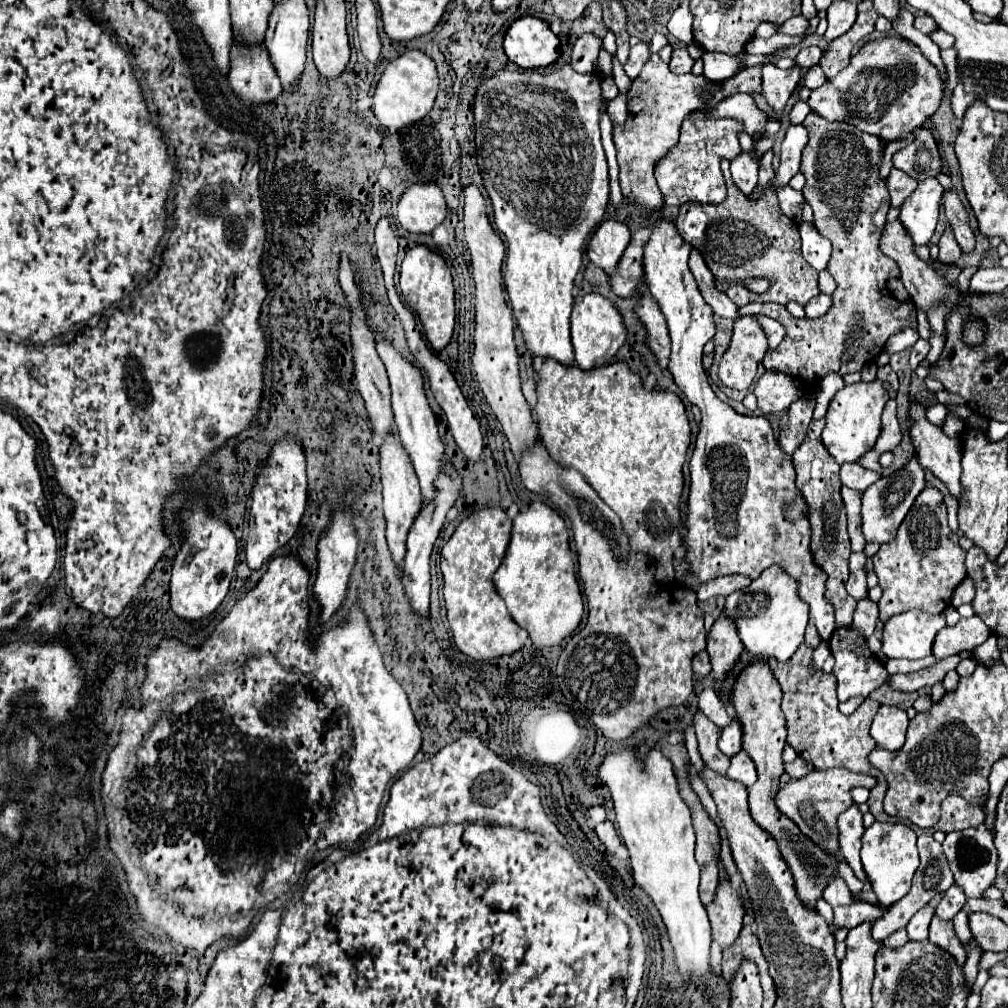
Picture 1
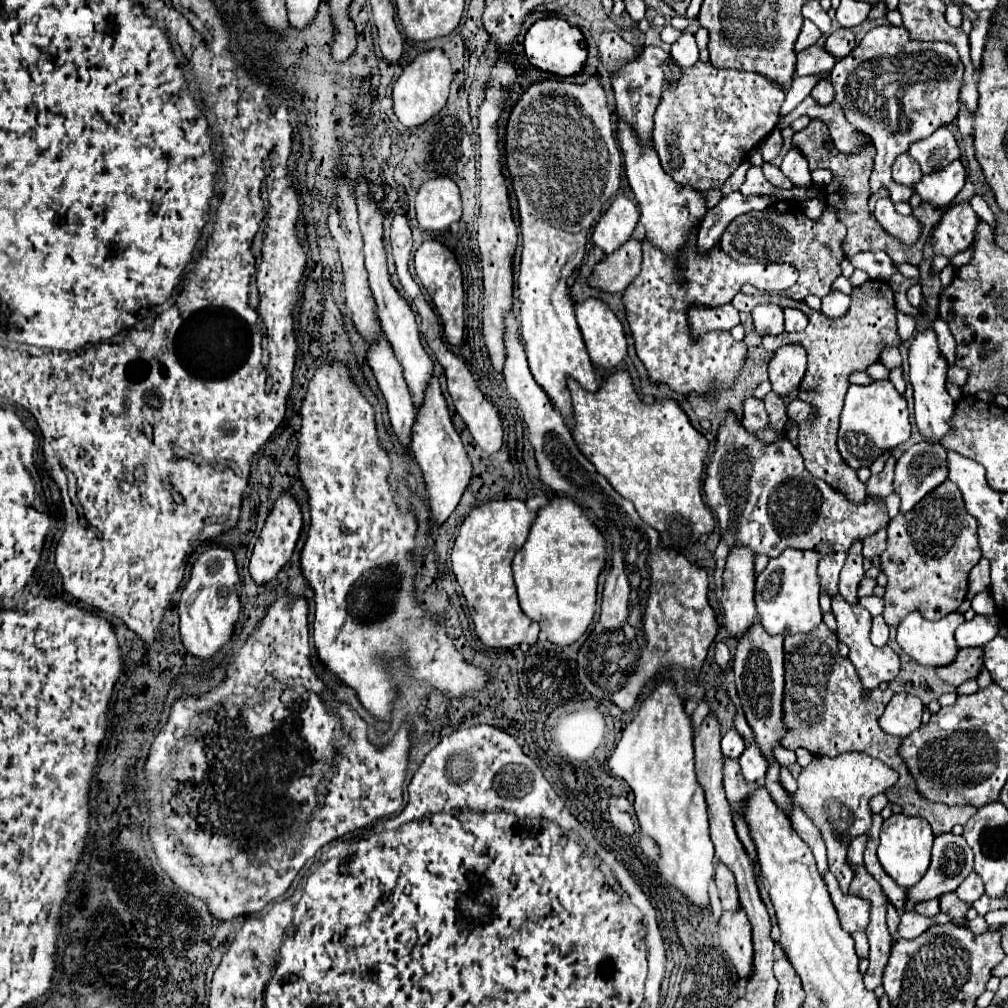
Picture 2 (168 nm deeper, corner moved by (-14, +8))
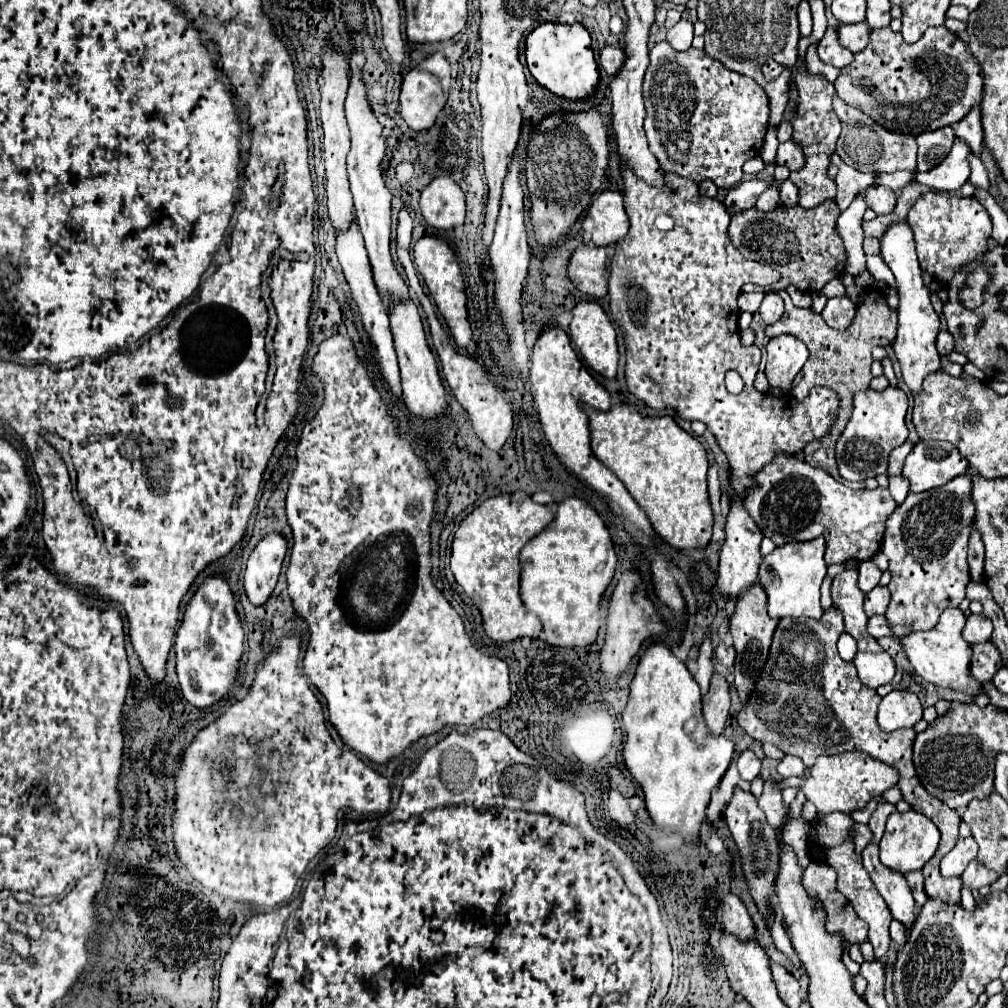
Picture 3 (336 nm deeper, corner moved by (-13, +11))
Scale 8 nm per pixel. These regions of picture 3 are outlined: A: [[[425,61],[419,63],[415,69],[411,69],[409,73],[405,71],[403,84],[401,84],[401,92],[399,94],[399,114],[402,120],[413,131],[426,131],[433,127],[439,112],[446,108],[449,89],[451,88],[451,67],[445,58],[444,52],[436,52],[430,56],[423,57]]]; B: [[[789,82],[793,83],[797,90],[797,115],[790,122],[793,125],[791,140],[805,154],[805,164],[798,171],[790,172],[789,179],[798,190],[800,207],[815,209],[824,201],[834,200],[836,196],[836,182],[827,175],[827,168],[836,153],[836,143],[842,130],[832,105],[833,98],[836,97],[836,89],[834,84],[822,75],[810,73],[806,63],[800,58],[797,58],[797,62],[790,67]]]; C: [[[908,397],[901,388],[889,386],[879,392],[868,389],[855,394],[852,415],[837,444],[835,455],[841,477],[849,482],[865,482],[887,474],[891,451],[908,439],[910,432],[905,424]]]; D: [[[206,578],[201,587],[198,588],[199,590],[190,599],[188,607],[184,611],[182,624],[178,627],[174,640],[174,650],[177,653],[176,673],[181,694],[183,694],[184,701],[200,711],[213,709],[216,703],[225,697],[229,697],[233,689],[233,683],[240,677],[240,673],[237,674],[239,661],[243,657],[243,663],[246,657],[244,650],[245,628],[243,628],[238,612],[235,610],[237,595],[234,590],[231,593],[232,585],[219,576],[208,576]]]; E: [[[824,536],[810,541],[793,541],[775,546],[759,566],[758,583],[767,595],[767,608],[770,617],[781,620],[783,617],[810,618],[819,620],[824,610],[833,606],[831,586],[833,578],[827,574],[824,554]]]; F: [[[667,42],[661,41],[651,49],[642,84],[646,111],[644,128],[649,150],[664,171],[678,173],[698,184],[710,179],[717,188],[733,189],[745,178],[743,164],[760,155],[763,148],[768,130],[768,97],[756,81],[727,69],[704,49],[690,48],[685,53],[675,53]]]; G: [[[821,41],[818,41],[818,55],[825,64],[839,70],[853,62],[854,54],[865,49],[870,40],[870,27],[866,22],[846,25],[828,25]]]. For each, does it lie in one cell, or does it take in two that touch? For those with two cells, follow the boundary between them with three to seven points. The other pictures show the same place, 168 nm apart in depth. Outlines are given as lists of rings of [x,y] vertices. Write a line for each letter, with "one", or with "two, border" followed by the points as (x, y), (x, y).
A: one
B: one
C: one
D: one
E: two, border (827, 574), (822, 579), (819, 587), (819, 604), (823, 610)
F: one
G: two, border (838, 26), (838, 40), (853, 54)

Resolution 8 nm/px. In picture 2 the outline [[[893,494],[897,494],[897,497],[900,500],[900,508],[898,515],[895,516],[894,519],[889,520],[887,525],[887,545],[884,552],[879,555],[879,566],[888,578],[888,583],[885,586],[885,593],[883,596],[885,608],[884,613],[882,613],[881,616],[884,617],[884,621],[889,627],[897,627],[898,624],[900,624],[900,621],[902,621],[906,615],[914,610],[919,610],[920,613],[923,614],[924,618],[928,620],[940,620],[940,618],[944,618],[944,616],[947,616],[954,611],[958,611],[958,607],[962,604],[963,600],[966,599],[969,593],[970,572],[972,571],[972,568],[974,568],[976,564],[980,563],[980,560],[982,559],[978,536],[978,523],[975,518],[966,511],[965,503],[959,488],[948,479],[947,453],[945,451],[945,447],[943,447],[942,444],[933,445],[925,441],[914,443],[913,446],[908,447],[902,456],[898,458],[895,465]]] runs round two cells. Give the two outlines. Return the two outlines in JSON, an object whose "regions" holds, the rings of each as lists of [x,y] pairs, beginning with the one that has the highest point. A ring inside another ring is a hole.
{"regions":[[[[921,441],[914,443],[898,458],[893,479],[893,494],[897,494],[900,500],[900,515],[907,515],[912,508],[920,503],[928,493],[934,488],[940,486],[948,479],[947,453],[943,445],[933,445],[928,442]]],[[[947,479],[939,487],[924,496],[920,503],[907,515],[898,513],[887,525],[887,545],[880,557],[880,567],[887,576],[883,596],[885,608],[881,616],[889,627],[897,627],[900,621],[914,610],[919,610],[924,618],[936,621],[958,611],[958,607],[969,593],[969,575],[972,568],[982,559],[978,523],[965,507],[963,497],[956,484]]]]}

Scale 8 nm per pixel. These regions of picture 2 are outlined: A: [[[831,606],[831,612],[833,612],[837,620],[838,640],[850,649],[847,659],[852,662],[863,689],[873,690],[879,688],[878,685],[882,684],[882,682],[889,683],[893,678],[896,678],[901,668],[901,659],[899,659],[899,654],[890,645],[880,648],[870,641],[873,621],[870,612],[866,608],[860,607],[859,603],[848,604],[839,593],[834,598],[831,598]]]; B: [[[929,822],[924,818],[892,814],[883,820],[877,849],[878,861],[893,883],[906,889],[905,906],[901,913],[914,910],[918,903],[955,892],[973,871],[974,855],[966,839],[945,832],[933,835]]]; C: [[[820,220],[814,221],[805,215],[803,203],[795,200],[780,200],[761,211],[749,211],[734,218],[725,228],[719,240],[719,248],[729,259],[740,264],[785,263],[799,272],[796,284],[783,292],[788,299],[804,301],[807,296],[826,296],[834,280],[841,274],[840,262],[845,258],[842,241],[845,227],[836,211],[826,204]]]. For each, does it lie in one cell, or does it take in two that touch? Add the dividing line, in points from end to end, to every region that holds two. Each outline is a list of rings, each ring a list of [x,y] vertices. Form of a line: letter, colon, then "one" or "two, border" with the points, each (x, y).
A: one
B: two, border (935, 835), (932, 841), (928, 867), (921, 878), (907, 891)
C: one

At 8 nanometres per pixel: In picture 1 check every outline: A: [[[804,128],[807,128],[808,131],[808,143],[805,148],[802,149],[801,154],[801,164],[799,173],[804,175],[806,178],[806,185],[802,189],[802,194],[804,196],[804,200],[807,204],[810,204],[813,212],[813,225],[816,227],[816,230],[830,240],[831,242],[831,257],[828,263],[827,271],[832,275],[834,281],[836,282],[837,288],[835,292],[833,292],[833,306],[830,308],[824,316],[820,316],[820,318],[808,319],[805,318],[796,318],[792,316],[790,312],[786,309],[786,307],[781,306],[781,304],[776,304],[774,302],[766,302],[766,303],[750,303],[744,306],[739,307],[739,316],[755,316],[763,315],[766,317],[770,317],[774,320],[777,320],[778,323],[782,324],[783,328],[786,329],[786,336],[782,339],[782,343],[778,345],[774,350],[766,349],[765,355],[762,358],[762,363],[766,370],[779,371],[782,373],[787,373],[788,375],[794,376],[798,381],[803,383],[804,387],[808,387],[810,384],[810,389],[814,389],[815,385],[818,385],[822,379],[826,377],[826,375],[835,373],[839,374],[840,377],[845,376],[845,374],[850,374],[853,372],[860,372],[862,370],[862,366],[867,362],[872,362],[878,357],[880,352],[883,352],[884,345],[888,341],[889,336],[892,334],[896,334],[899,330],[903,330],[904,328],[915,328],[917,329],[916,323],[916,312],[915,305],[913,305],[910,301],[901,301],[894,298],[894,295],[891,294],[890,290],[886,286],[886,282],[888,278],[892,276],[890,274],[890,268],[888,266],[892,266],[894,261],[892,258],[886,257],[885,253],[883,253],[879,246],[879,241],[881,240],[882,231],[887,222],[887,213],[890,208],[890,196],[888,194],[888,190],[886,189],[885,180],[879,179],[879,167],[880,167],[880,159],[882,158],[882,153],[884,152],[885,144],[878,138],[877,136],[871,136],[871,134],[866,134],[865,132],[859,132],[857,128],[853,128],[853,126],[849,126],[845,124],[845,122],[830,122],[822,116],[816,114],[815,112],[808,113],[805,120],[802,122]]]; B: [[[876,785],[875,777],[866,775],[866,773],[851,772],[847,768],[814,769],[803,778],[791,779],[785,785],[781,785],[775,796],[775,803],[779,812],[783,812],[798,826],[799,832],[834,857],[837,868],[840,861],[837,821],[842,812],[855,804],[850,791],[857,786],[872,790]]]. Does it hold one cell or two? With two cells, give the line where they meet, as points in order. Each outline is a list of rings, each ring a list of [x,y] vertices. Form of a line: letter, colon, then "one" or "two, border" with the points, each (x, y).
A: one
B: one

